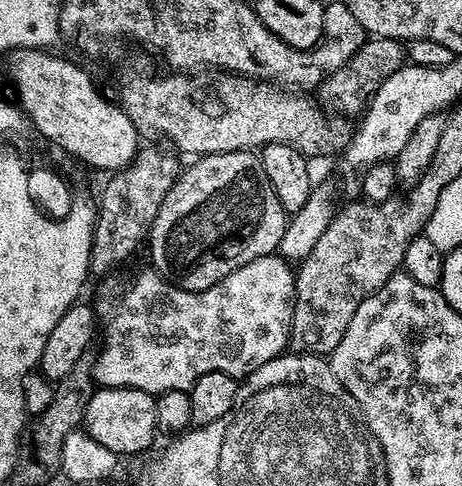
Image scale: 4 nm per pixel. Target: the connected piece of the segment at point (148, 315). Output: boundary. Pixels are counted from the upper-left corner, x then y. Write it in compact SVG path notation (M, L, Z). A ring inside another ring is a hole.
M271 255L244 263L244 267L199 293L171 285L153 267L140 270L119 293L113 293L106 285L100 286L96 313L101 324L102 321L106 324L106 338L94 358L95 382L103 389L139 389L157 395L173 389L189 390L208 371L220 371L236 379L249 378L261 365L287 352L294 314L295 276L290 261L281 255Z

